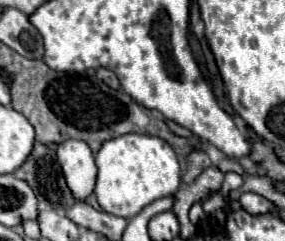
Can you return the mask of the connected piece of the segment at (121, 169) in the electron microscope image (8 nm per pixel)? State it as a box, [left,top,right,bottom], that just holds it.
[95,133,181,219]

